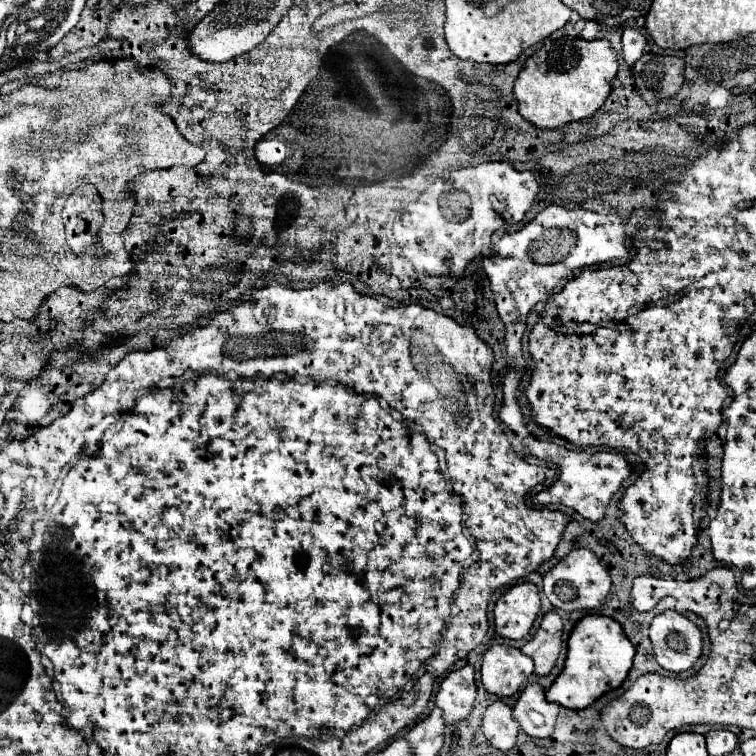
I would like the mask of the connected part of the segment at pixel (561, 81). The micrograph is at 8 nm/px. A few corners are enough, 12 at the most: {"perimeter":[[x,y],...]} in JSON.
{"perimeter":[[561,38],[513,94],[537,128],[593,116],[611,92],[607,40]]}

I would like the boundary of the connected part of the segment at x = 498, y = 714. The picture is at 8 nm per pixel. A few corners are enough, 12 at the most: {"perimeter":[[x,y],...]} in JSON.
{"perimeter":[[503,702],[483,716],[483,734],[497,750],[515,746],[519,724]]}

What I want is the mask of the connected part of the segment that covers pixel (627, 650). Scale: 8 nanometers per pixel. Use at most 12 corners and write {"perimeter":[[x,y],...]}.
{"perimeter":[[583,616],[547,700],[583,710],[635,656],[623,626]]}

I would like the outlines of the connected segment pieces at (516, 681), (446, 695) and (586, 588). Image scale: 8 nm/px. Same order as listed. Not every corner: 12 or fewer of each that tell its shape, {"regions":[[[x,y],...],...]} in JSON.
{"regions":[[[495,644],[483,656],[481,682],[499,698],[531,674],[531,658]],[[473,666],[447,674],[435,696],[445,722],[471,714],[477,686]],[[587,548],[571,550],[543,578],[555,608],[595,610],[609,572]]]}

